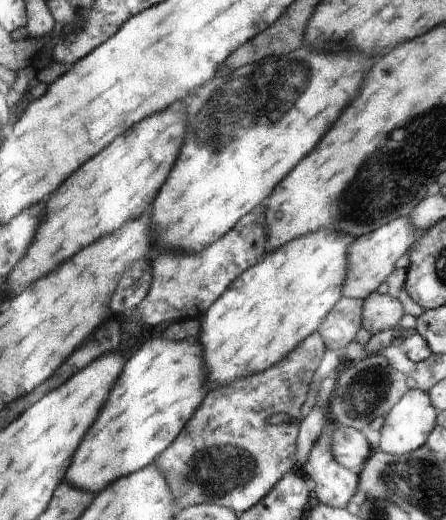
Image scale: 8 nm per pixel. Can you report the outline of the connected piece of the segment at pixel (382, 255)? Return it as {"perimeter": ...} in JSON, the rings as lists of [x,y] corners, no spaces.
{"perimeter":[[[408,216],[394,219],[393,222],[379,227],[366,235],[354,239],[348,251],[348,270],[346,270],[345,283],[342,286],[341,295],[348,299],[365,300],[370,293],[388,279],[388,275],[394,271],[396,261],[412,248],[416,241],[416,229]]]}

